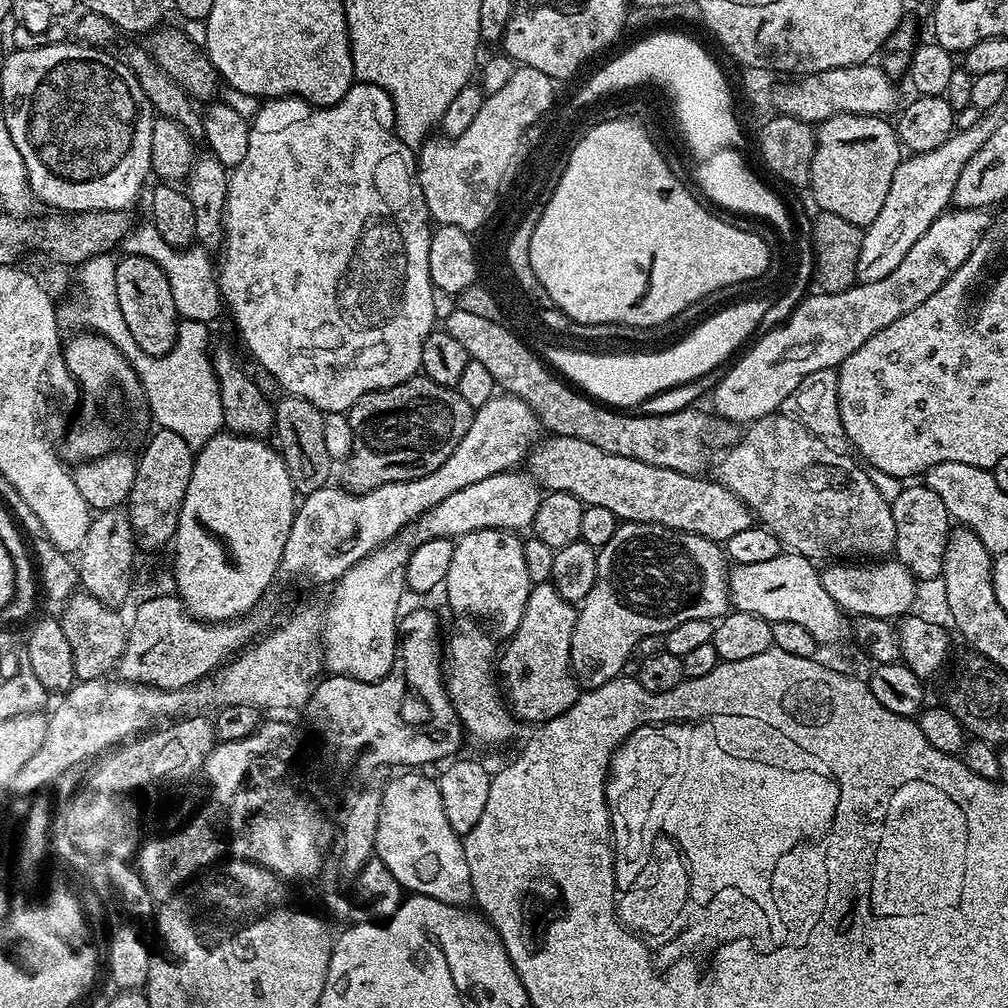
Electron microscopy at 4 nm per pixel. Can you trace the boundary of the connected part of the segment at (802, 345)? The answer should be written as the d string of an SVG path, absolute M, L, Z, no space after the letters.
M955 207L953 210L945 210L930 226L930 230L926 230L926 234L922 234L922 238L918 238L918 242L910 246L906 258L902 258L902 262L898 262L898 266L894 266L894 270L890 270L886 278L878 278L878 282L869 284L856 282L842 293L820 292L815 294L816 296L805 295L784 323L769 332L760 332L751 341L752 349L724 377L719 377L710 396L713 406L716 407L715 415L721 421L733 420L734 423L740 424L739 426L747 426L753 420L761 420L763 416L771 416L777 410L783 409L780 407L783 404L785 407L791 401L794 390L798 390L806 374L814 374L814 370L827 368L839 369L841 362L850 354L854 354L858 346L862 346L871 336L878 334L878 330L890 326L890 322L902 318L902 314L922 306L922 302L926 302L926 298L930 298L934 290L938 290L948 281L950 274L954 274L958 266L962 266L962 262L970 258L970 250L974 250L974 246L988 229L988 215L989 213L982 208Z

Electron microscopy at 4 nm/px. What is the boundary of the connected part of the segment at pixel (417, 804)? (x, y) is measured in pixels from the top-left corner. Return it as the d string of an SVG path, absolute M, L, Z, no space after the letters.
M404 770L401 776L396 776L388 785L382 788L382 810L378 814L378 834L376 835L376 851L375 855L386 866L386 870L390 870L390 874L394 874L394 878L398 878L400 887L409 893L418 896L429 896L430 898L438 898L438 902L446 902L447 904L459 904L468 906L473 903L472 884L470 882L470 866L466 866L466 854L464 853L464 841L453 828L450 827L450 818L446 818L446 810L442 806L442 794L440 793L439 783L435 779L432 780L428 776L423 776L420 770Z

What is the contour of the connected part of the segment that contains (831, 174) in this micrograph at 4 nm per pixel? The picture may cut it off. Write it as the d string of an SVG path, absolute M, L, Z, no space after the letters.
M838 114L819 121L815 129L816 148L812 151L812 165L808 179L819 211L838 214L839 217L859 226L866 226L874 222L874 218L878 218L882 205L886 202L890 182L894 179L894 170L898 170L902 159L900 137L896 135L895 127L891 123L887 124L888 122L882 116L862 114Z

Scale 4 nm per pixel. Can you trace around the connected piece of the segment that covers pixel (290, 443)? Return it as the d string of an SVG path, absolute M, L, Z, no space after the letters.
M287 394L281 395L281 400L278 399L274 404L274 411L276 414L276 422L274 425L275 443L278 445L278 451L284 458L284 465L290 474L290 482L294 486L294 490L301 496L305 497L314 494L314 490L319 488L329 487L332 476L332 468L334 462L330 458L330 453L326 450L326 441L324 438L324 413L320 411L318 406L314 406L310 402L306 402L306 398L298 398L297 396L290 396Z

